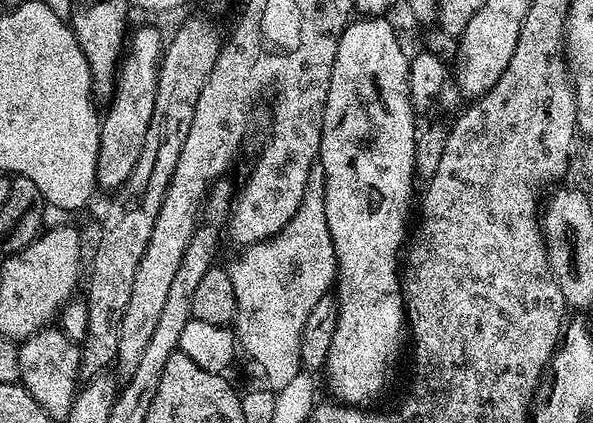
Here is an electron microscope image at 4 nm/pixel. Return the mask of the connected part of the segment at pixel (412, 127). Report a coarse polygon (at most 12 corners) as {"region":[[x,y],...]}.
{"region":[[385,16],[335,52],[319,164],[337,256],[323,374],[393,378],[418,115]]}

